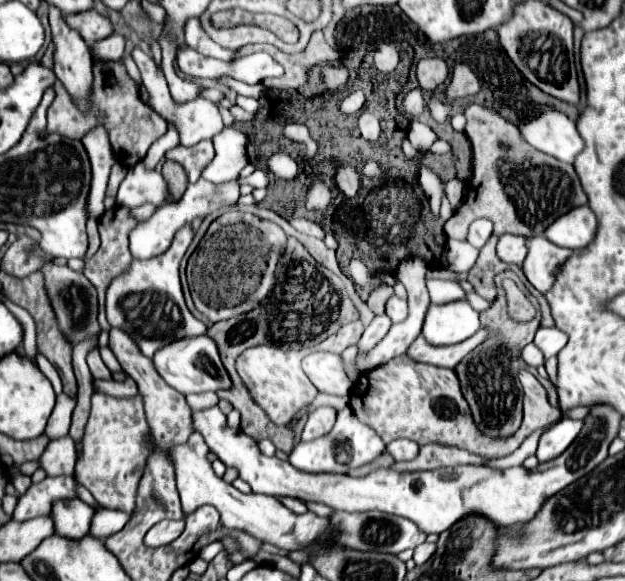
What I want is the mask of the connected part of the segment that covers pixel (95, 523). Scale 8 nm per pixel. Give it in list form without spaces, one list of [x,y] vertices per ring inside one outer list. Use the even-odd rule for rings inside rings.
[[[98,506],[94,510],[94,516],[90,520],[90,536],[106,540],[114,532],[120,532],[130,516],[126,516],[122,510],[112,510],[106,506]]]

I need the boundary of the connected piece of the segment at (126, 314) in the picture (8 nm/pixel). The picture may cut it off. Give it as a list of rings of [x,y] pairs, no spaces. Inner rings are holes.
[[[184,224],[170,248],[150,260],[132,260],[128,270],[116,276],[106,292],[106,316],[110,326],[124,330],[142,350],[144,356],[152,358],[158,348],[164,344],[170,344],[170,340],[180,340],[186,336],[200,336],[208,332],[208,326],[194,318],[190,310],[186,308],[180,278],[178,278],[178,266],[182,256],[186,254],[190,242],[194,238],[192,224]]]

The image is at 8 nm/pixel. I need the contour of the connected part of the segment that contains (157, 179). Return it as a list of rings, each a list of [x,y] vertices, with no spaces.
[[[140,162],[128,170],[126,178],[118,188],[116,202],[128,208],[136,208],[146,202],[164,206],[168,200],[168,194],[170,192],[162,174],[158,174],[158,170],[146,170],[144,164]]]

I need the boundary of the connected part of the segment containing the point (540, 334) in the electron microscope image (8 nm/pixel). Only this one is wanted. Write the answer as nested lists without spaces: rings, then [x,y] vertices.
[[[538,328],[536,332],[536,338],[534,338],[534,344],[544,352],[546,358],[550,356],[556,356],[568,342],[568,336],[558,330],[558,328]]]

